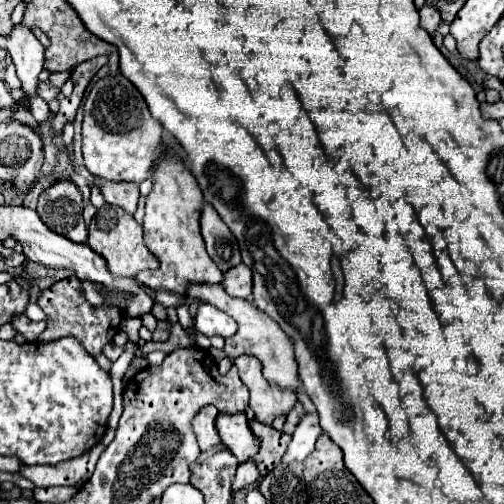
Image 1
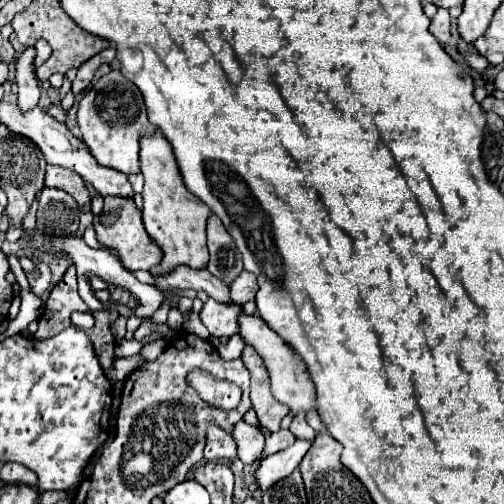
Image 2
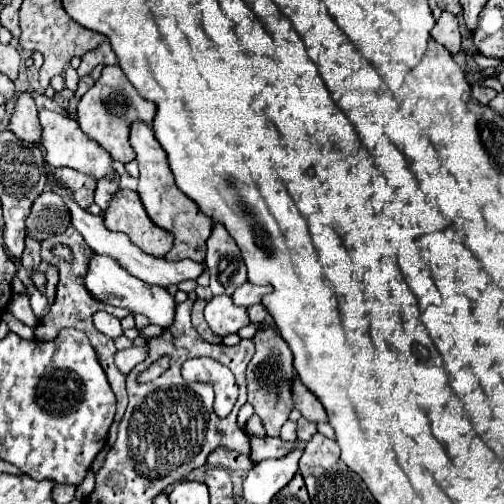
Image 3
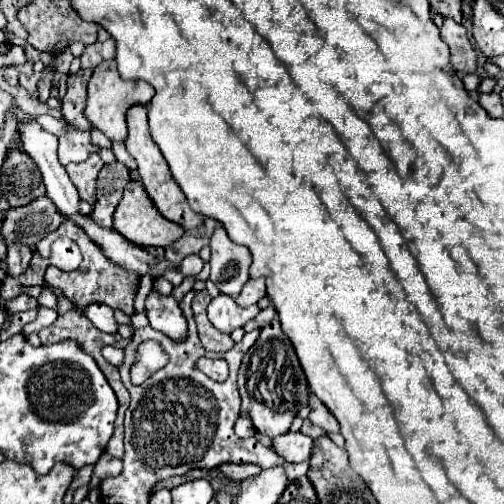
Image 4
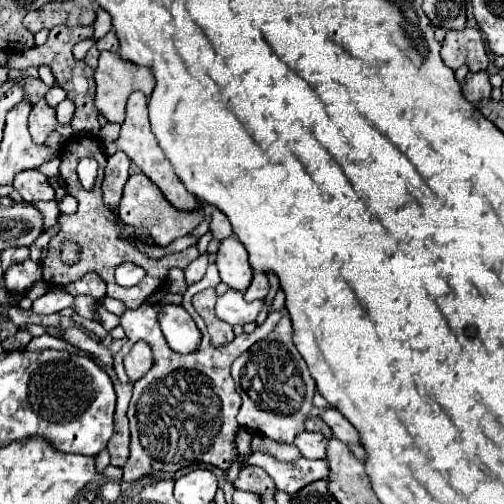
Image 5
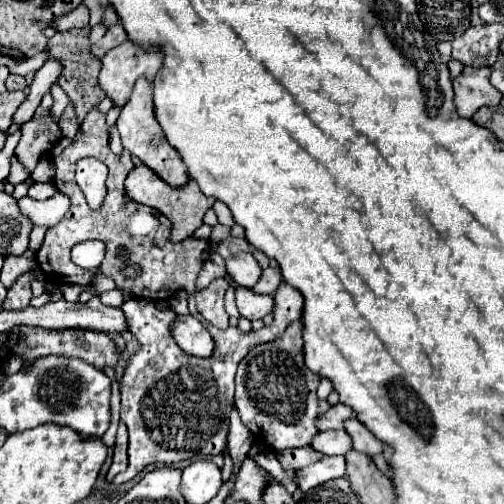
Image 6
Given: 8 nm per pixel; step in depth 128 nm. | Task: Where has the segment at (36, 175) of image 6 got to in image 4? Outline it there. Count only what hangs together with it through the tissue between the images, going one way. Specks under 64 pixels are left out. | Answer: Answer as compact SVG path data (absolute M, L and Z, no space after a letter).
M70 126L66 136L60 136L58 158L60 158L60 164L64 167L71 162L84 162L92 153L98 151L99 147L90 142L90 132L80 132L80 130Z

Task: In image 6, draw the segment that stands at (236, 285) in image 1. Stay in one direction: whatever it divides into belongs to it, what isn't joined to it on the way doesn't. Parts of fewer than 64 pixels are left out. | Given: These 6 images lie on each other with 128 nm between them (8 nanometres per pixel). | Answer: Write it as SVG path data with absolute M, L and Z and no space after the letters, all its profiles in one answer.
M266 268L262 278L258 280L258 284L252 290L258 292L258 294L274 294L276 288L280 286L280 282L282 282L280 268Z

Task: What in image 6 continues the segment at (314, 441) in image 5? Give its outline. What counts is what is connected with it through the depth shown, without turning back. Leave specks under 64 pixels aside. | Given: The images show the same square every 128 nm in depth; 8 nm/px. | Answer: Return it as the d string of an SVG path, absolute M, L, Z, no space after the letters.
M330 430L330 432L320 432L316 440L312 442L312 448L322 452L322 454L346 454L352 450L352 438L348 436L346 430Z

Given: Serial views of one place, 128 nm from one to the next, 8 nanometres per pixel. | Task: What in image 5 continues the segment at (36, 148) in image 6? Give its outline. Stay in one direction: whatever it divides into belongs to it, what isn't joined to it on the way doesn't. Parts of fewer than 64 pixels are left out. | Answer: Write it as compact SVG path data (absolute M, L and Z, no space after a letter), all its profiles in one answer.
M40 100L32 106L30 114L30 134L36 144L44 144L48 134L56 130L56 110L46 104L46 100Z

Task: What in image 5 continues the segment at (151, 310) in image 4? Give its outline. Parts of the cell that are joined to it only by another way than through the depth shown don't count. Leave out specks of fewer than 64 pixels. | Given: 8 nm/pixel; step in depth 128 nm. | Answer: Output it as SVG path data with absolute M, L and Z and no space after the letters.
M174 304L162 306L158 310L158 322L166 336L168 346L174 352L190 354L198 350L200 340L202 340L200 330L196 322L192 320L192 316L182 306L174 306Z

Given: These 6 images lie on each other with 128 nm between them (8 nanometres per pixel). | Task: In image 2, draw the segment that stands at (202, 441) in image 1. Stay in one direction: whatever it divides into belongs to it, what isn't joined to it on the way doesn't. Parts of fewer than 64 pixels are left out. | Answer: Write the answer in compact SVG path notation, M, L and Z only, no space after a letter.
M210 428L208 430L208 440L204 448L204 458L206 460L238 460L238 448L232 436L226 432L220 432L220 428Z

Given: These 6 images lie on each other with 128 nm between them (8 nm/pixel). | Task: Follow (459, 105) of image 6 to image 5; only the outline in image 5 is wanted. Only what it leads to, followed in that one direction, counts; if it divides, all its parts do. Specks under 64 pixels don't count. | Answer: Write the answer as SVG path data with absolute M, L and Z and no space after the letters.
M482 70L482 72L468 72L464 84L462 84L462 96L476 104L480 100L486 100L492 96L492 86L488 82L488 72Z

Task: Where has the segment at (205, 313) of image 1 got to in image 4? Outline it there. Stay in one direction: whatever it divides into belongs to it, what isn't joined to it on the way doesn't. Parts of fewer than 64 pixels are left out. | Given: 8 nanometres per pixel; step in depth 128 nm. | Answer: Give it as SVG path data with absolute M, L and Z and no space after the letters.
M226 294L216 296L208 304L208 318L210 318L210 322L218 330L222 330L226 334L230 334L234 328L242 328L246 322L254 320L258 312L260 312L258 304L242 308L242 306L236 304L236 300L232 296L226 296Z

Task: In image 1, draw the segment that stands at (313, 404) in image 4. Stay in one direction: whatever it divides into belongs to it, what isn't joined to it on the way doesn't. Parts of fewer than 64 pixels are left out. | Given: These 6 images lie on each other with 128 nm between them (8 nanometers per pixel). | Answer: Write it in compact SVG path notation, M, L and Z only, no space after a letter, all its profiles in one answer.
M204 282L188 284L188 296L198 298L202 302L208 302L208 304L220 308L222 312L230 314L238 322L238 332L226 340L226 346L222 350L210 348L210 354L214 356L214 360L220 360L222 356L230 356L233 364L236 356L252 354L262 362L264 378L268 382L272 382L272 384L276 384L276 386L280 386L284 390L292 390L294 394L302 392L302 380L300 380L300 372L298 372L298 362L294 358L294 342L272 318L264 316L254 304L250 304L250 302L242 300L242 298L232 298L224 290L222 282L218 282L218 284L204 284Z

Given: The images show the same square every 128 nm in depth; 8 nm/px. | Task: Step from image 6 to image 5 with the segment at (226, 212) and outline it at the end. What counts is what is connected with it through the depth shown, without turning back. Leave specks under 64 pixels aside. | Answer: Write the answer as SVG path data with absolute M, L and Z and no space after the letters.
M214 208L212 212L212 222L210 222L210 230L214 234L214 238L226 238L228 236L228 230L232 230L228 218L224 212L220 212L218 208Z

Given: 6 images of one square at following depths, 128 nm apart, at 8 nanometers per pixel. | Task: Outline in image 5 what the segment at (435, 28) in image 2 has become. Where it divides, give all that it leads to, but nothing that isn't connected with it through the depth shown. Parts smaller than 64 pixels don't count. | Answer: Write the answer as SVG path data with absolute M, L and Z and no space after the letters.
M464 28L456 32L446 32L446 40L442 44L442 60L452 70L456 70L462 64L468 64L472 72L486 70L490 60L480 30Z

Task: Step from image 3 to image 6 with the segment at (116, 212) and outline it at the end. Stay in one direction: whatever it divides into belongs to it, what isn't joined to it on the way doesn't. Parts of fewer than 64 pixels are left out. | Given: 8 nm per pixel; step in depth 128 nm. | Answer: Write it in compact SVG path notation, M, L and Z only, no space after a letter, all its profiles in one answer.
M136 164L134 170L128 174L126 194L128 194L128 198L132 198L140 204L152 206L158 212L162 212L172 222L172 234L170 236L174 242L180 242L180 240L192 236L194 230L202 226L202 218L204 218L206 210L212 208L212 204L214 204L212 198L208 198L200 192L196 180L188 180L182 188L174 188L174 186L168 186L164 180L160 180L160 176L154 170L150 170L146 164Z

